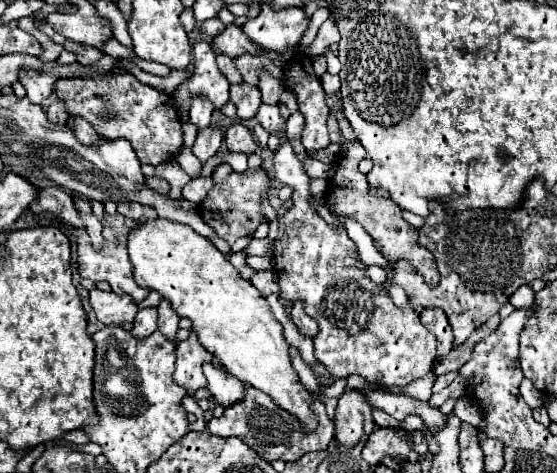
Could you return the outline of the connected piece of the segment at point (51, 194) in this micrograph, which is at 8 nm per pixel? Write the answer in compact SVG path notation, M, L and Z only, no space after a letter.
M40 188L38 196L34 202L30 202L30 210L34 214L38 212L52 212L58 218L62 218L66 224L72 224L76 228L84 228L84 222L80 220L76 208L74 208L74 200L70 198L70 194L66 194L60 188Z

